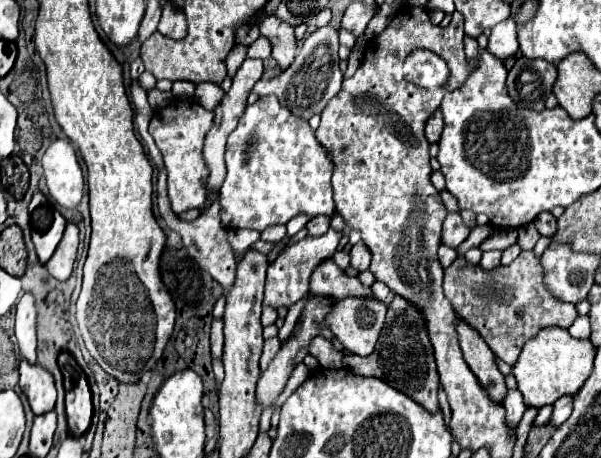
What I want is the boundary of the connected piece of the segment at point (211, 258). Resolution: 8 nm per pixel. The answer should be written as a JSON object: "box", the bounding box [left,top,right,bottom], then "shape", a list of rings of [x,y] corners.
{"box":[157,167,237,293],"shape":[[[161,167],[159,169],[159,177],[157,177],[157,207],[159,207],[159,213],[165,219],[167,227],[181,235],[187,253],[199,263],[201,269],[211,273],[211,277],[215,281],[219,281],[221,287],[225,289],[225,293],[227,293],[231,289],[231,285],[235,283],[237,263],[235,263],[235,257],[233,257],[233,249],[231,249],[231,245],[227,241],[227,229],[223,225],[219,225],[219,201],[215,201],[209,207],[209,211],[203,211],[203,227],[195,227],[193,223],[179,221],[179,217],[171,211],[171,205],[169,205],[169,197],[167,197],[167,171],[165,171],[165,167]]]}

